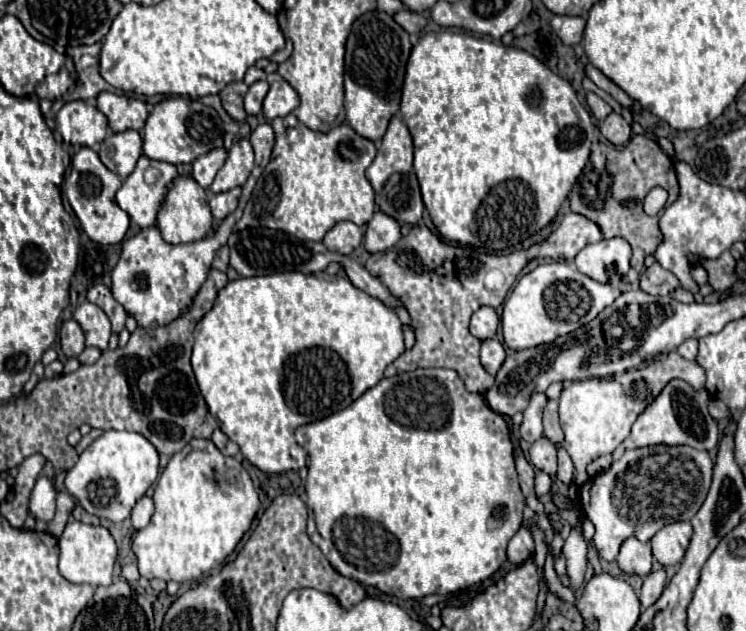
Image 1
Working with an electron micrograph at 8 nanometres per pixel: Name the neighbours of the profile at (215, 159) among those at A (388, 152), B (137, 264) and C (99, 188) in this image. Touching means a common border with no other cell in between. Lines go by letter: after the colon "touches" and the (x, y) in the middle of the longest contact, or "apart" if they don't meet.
A: apart
B: apart
C: apart

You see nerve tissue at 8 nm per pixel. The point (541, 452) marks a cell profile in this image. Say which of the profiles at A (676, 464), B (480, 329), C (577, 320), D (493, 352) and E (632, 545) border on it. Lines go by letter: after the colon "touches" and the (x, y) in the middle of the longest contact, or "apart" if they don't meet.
A: apart
B: apart
C: apart
D: apart
E: apart

